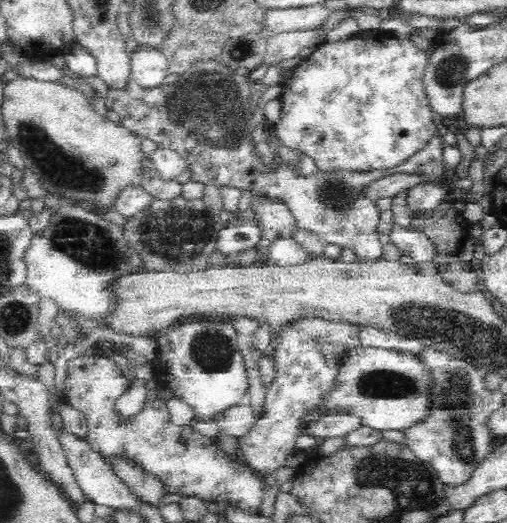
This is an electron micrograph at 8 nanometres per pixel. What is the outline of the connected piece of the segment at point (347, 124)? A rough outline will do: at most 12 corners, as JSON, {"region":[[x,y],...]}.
{"region":[[410,39],[318,46],[278,142],[321,171],[395,167],[437,132]]}

